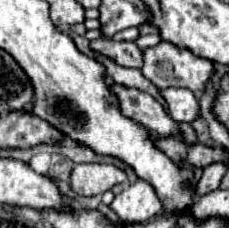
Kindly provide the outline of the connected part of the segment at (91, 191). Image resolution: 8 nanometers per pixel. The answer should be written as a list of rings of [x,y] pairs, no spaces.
[[[78,164],[70,176],[70,186],[80,196],[104,194],[120,182],[126,182],[126,174],[114,164]]]

